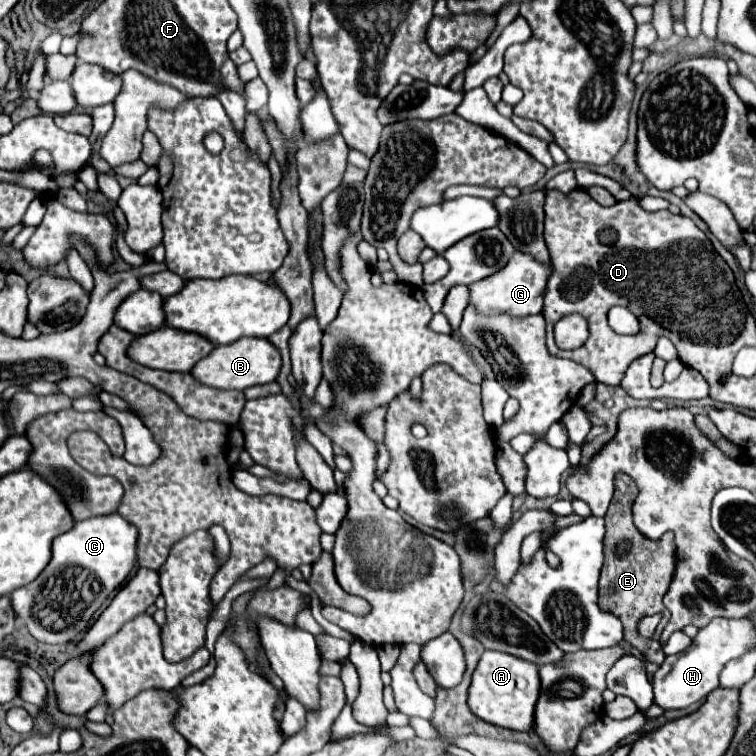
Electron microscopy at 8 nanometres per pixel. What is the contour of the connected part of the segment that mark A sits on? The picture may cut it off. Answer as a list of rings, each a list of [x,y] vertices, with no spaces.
[[[484,651],[468,689],[468,709],[486,723],[512,731],[530,731],[534,723],[534,705],[538,699],[538,667],[524,659],[500,651]]]

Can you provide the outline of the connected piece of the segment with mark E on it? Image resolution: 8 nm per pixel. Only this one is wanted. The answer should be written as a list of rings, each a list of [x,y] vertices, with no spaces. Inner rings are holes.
[[[620,473],[614,479],[614,499],[606,513],[606,537],[604,537],[604,567],[598,581],[598,603],[602,611],[616,615],[624,626],[624,643],[632,645],[642,653],[642,657],[650,663],[660,665],[664,661],[664,651],[658,643],[662,629],[670,619],[670,611],[664,607],[662,597],[668,591],[668,583],[672,581],[672,571],[676,565],[676,547],[674,535],[664,533],[660,539],[650,541],[632,523],[632,503],[638,495],[636,483]],[[662,613],[662,621],[656,627],[654,639],[644,639],[636,633],[636,623],[640,617]]]

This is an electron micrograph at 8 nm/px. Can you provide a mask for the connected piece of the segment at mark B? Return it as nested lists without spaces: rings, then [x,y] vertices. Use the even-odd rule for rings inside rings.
[[[240,339],[230,345],[216,345],[210,355],[206,355],[196,367],[192,367],[192,377],[214,389],[246,389],[252,385],[270,383],[280,371],[280,353],[268,339]]]

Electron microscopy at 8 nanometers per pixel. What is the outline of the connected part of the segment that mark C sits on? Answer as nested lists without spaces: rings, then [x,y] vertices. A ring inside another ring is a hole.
[[[118,513],[78,521],[78,523],[74,523],[74,527],[68,533],[58,535],[52,541],[52,559],[46,565],[46,569],[38,575],[38,579],[16,589],[10,595],[12,609],[20,619],[24,619],[30,635],[42,643],[68,643],[70,639],[84,633],[88,629],[94,613],[102,607],[102,603],[110,597],[110,593],[116,587],[122,587],[126,583],[126,579],[136,563],[136,537],[138,537],[136,527],[130,525],[128,521],[124,521]]]

